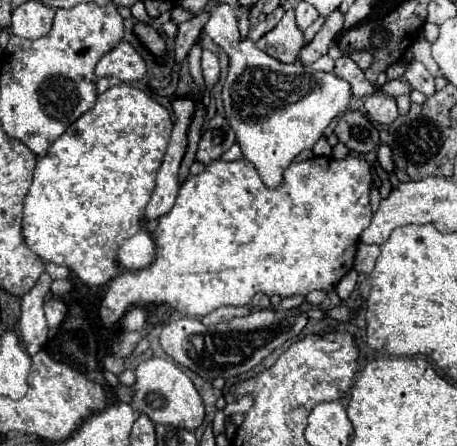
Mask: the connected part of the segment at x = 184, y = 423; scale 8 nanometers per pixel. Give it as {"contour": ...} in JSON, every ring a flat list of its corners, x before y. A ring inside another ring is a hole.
{"contour":[[148,358,136,368,132,408,146,414,156,424,172,424,196,430,204,420,204,404,192,380,168,358]]}

